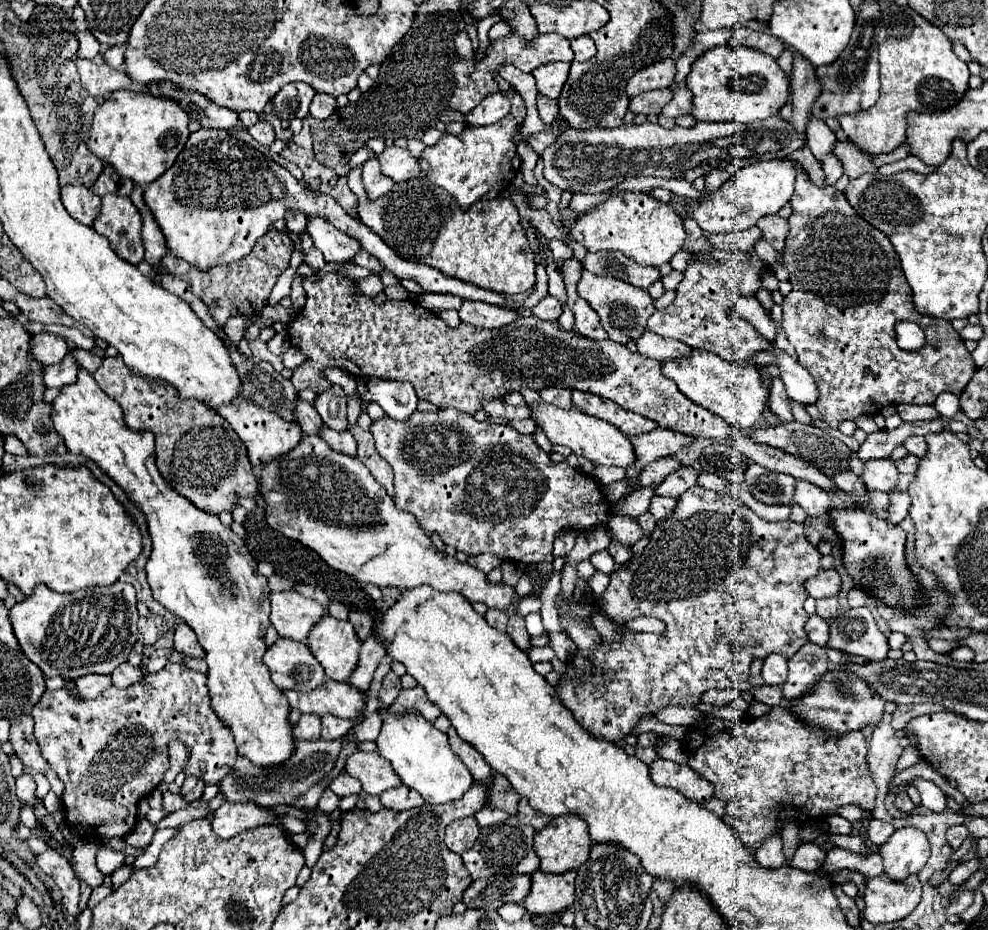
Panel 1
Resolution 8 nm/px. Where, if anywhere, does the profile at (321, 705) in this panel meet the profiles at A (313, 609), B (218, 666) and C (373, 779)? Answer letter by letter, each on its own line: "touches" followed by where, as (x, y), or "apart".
A: apart
B: touches (287, 701)
C: apart

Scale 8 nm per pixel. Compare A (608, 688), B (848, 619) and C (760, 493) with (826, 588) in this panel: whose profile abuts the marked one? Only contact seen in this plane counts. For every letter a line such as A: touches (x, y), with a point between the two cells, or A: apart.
A: touches (806, 580)
B: apart
C: apart

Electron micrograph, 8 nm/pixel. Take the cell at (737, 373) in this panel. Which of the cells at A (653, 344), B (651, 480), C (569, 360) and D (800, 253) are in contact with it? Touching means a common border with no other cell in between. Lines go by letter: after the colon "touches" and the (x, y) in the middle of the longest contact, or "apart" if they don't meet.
A: touches (677, 357)
B: apart
C: touches (698, 404)
D: apart

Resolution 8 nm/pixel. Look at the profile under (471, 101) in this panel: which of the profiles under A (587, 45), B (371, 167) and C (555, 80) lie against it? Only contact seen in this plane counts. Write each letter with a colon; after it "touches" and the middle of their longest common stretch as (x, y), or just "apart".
A: touches (572, 50)
B: apart
C: touches (549, 62)

